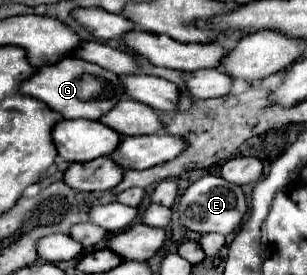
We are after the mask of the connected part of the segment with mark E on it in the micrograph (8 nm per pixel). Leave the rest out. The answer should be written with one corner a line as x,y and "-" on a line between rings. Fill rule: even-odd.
206,174
200,180
196,180
194,184
188,186
188,190
180,196
178,200
178,216
180,222
192,230
192,232
200,232
200,234
210,234
210,232
218,232
218,234
232,234
240,228
242,218
246,214
248,206
246,206
246,198
240,186
226,182
220,176
212,176

